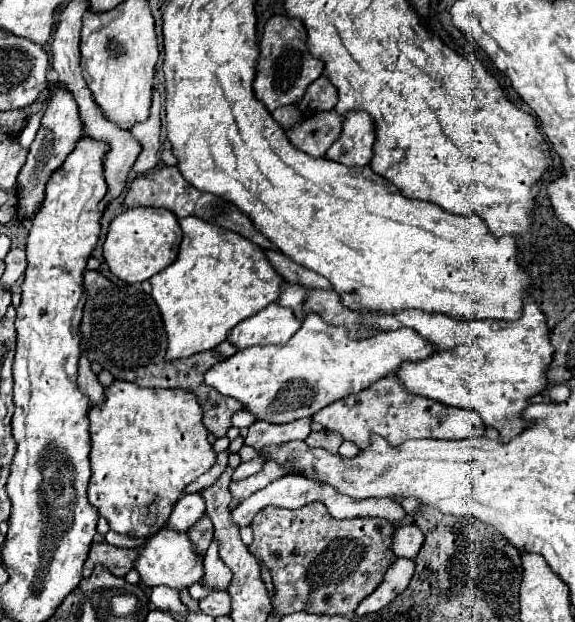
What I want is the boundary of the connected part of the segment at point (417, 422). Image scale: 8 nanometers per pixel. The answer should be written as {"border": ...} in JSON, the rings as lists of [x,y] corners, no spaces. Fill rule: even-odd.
{"border":[[[386,376],[378,380],[374,386],[368,386],[360,394],[352,394],[342,398],[342,402],[334,402],[320,410],[314,418],[326,430],[338,432],[344,440],[354,442],[360,448],[366,448],[372,434],[386,438],[392,446],[402,444],[410,438],[478,438],[484,434],[484,422],[478,414],[466,408],[452,408],[442,402],[410,394],[402,390],[402,384],[394,376]]]}

